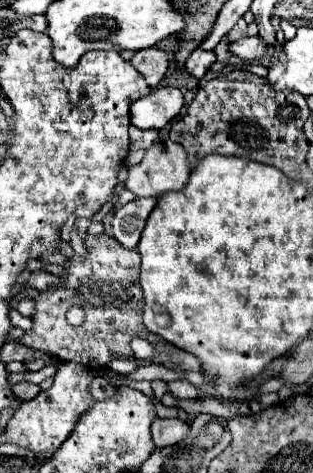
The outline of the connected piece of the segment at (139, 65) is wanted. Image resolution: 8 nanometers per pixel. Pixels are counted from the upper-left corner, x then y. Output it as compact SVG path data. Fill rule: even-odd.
M157 47L141 49L133 55L131 65L145 77L147 85L155 89L167 71L167 55Z

